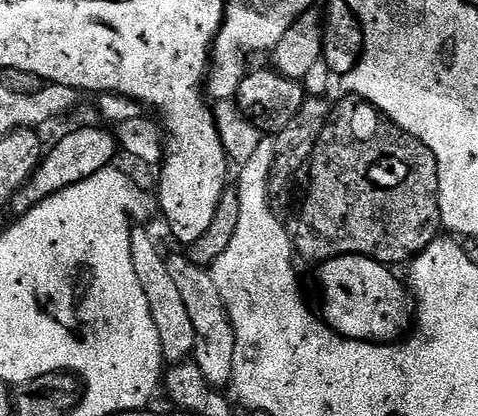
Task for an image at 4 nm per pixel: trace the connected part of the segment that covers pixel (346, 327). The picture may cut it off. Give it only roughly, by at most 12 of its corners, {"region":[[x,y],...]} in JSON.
{"region":[[328,260],[320,315],[337,335],[393,343],[412,299],[387,264]]}

